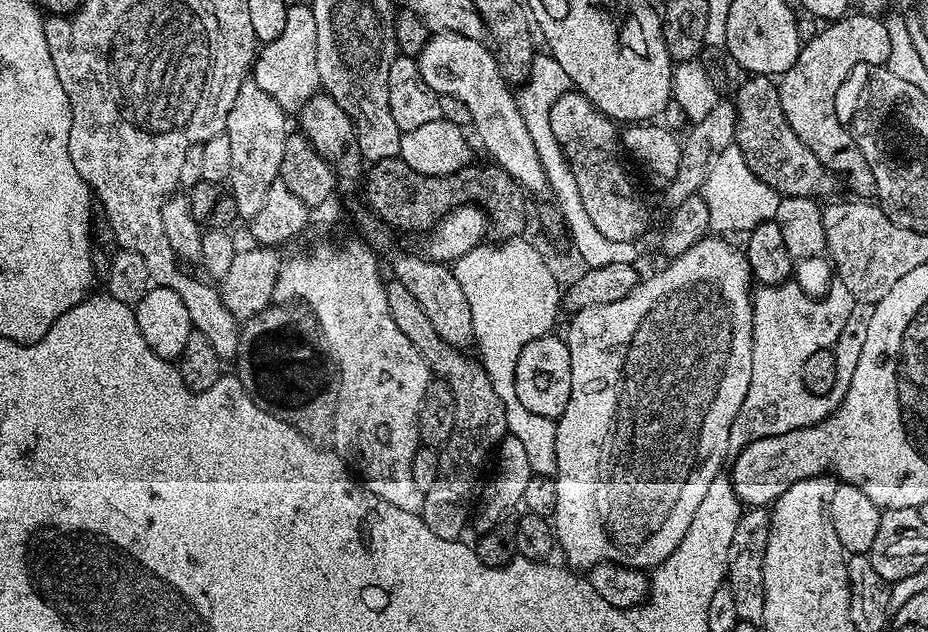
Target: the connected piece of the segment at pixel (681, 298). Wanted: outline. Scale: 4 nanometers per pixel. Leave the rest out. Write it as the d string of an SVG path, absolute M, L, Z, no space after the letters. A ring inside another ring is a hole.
M705 238L700 240L696 245L691 246L680 257L674 257L667 261L666 266L661 272L656 272L653 276L645 275L639 284L626 294L626 298L618 298L618 302L606 302L606 306L590 306L586 310L575 313L571 317L572 325L568 328L566 343L570 350L570 402L566 402L566 410L556 420L556 441L554 450L556 451L556 475L554 477L558 486L558 506L554 513L554 535L559 551L564 551L567 567L572 570L587 570L594 567L595 564L620 564L624 568L638 568L641 570L655 570L682 542L686 530L690 530L690 522L694 522L694 514L698 506L702 506L702 498L710 490L712 484L717 483L720 467L725 464L730 456L728 443L730 442L730 430L734 426L734 418L738 418L738 410L742 410L742 402L746 402L746 390L750 390L750 374L754 366L754 350L752 349L752 294L754 291L754 281L752 271L748 265L748 259L745 258L743 251L739 247L735 248L732 244L727 244L724 238Z

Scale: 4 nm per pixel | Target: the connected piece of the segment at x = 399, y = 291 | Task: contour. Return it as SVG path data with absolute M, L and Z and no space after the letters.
M395 278L387 281L386 302L390 306L394 326L398 326L398 330L410 338L414 350L422 354L429 373L448 384L454 394L454 430L450 430L450 438L439 449L438 478L434 478L434 486L430 486L430 490L424 494L422 515L426 526L430 526L430 531L438 534L438 538L458 540L465 535L464 527L470 524L474 512L474 501L478 496L476 479L480 476L480 467L487 456L489 459L493 455L494 449L508 432L504 407L498 394L494 394L494 386L490 386L490 378L479 359L472 357L471 360L464 356L468 354L461 349L450 347L434 330L430 318L426 318L422 306L418 306L410 290L406 290L406 286Z

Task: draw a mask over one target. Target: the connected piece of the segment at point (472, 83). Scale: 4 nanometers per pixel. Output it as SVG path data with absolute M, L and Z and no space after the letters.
M437 32L429 38L424 49L420 51L418 63L422 78L426 78L426 86L430 86L430 90L434 90L439 97L458 98L458 102L463 102L466 105L466 110L470 110L471 131L476 131L481 146L493 156L491 159L496 166L516 179L525 193L540 196L543 192L545 194L549 191L546 172L543 170L538 152L534 148L534 140L530 138L522 114L519 112L517 97L508 81L504 79L504 75L500 73L493 49L484 40L466 38L462 34L454 34L453 32Z

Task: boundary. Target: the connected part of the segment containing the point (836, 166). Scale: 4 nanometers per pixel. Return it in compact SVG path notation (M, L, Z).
M849 14L821 28L824 29L809 44L807 41L801 47L794 66L790 66L790 70L786 70L779 77L778 87L782 98L782 114L786 114L786 122L790 122L790 130L794 130L794 134L798 134L798 138L802 138L802 142L807 148L814 150L818 162L822 162L824 168L839 174L841 177L848 176L848 184L852 187L851 195L853 197L872 198L876 195L874 174L870 174L870 166L866 162L866 158L862 158L845 121L843 124L836 117L836 95L839 94L840 87L847 82L852 68L864 63L872 64L871 66L884 66L886 64L891 52L890 37L880 16Z

